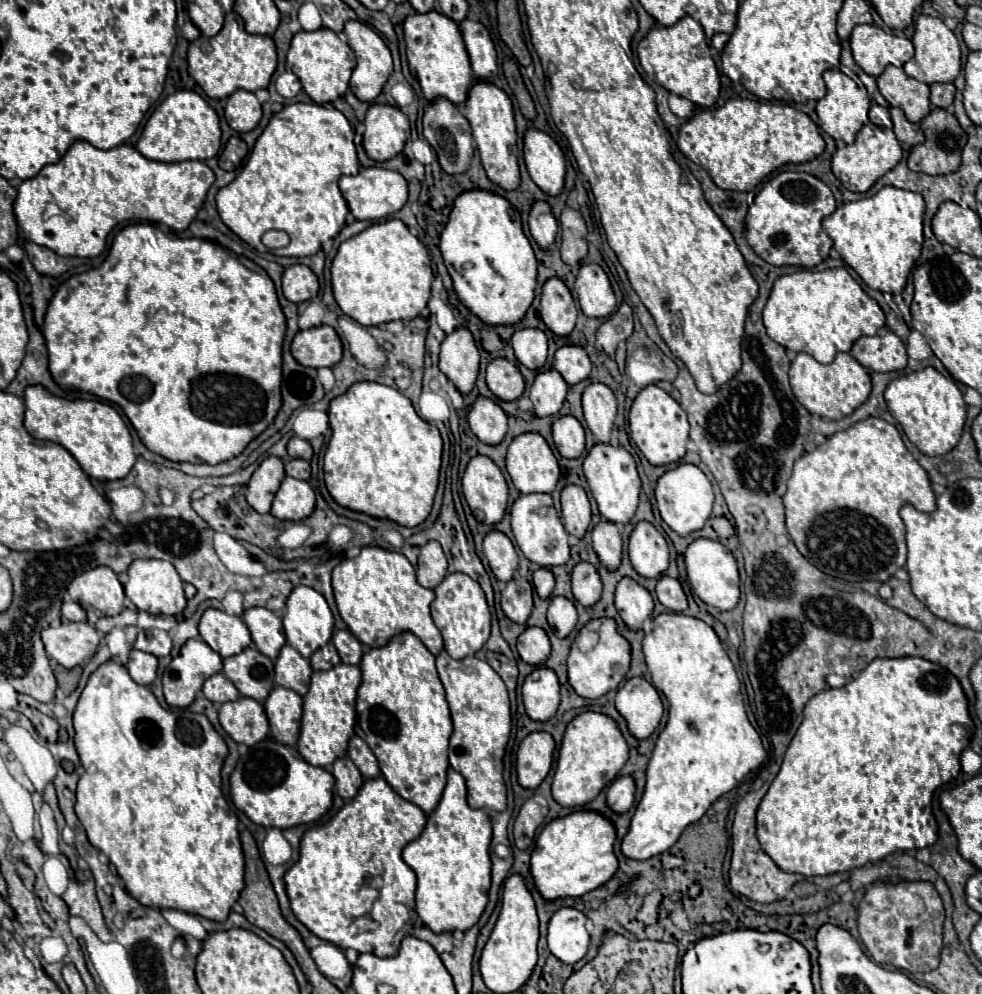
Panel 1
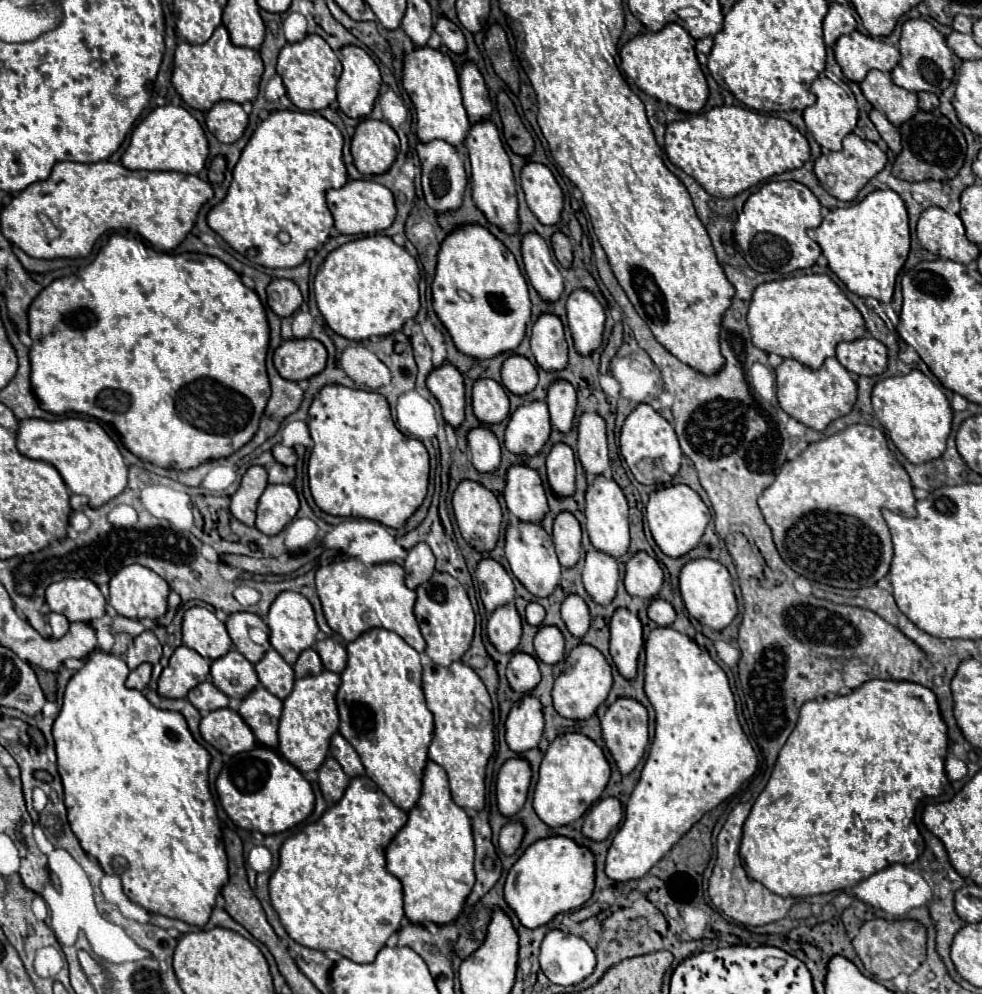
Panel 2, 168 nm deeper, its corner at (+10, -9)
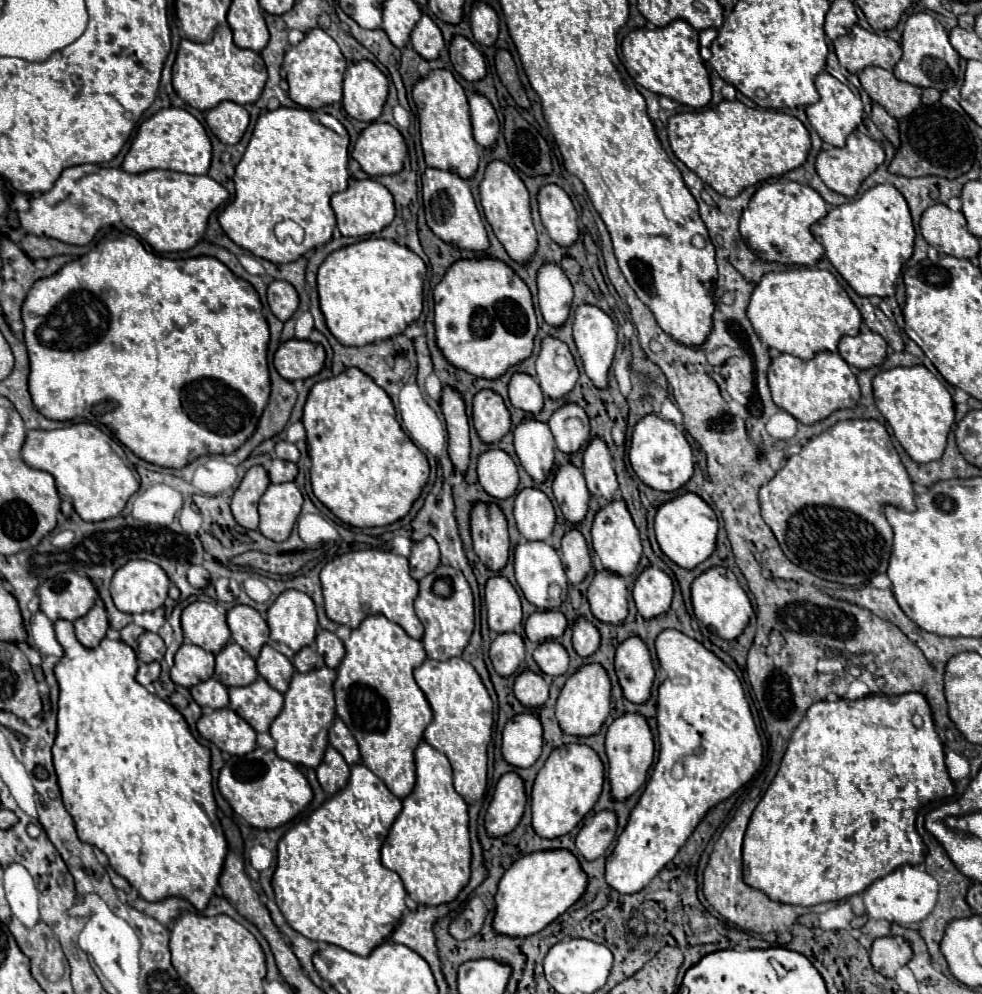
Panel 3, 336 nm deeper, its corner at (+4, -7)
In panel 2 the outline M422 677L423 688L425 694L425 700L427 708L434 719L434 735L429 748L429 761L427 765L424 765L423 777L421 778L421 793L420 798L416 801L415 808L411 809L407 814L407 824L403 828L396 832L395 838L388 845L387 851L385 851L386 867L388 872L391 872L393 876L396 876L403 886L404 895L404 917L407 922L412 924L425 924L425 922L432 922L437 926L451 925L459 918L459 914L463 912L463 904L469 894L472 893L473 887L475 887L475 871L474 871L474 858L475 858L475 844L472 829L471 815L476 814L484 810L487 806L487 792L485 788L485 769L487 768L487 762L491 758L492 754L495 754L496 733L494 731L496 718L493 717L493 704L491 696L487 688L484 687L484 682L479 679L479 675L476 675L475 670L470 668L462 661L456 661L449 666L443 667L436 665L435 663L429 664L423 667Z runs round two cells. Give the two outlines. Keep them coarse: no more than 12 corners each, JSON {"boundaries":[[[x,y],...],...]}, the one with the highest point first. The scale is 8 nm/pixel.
{"boundaries":[[[462,661],[423,667],[429,760],[453,802],[487,806],[491,696]],[[424,765],[385,851],[405,920],[451,925],[475,887],[471,814]]]}

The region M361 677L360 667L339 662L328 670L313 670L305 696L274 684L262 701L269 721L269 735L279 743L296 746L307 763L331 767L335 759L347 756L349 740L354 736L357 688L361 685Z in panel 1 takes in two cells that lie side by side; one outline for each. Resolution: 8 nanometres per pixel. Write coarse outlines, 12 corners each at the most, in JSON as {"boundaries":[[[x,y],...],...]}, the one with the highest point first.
{"boundaries":[[[360,667],[313,670],[296,743],[329,768],[354,736]],[[274,684],[262,704],[269,735],[296,746],[302,696]]]}

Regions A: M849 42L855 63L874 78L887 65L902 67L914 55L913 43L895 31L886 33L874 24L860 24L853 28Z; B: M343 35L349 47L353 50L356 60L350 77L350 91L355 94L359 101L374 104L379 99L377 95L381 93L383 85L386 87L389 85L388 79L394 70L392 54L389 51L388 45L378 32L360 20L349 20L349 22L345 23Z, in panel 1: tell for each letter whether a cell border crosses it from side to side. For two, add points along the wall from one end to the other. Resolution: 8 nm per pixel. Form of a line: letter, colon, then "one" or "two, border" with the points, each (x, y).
A: one
B: one

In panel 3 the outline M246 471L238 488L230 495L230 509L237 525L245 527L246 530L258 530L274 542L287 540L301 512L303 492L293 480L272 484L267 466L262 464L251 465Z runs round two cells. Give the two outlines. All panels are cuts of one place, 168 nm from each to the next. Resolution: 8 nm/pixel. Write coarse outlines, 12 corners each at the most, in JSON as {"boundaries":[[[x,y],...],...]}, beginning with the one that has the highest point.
{"boundaries":[[[251,465],[230,495],[237,525],[255,531],[258,503],[271,482],[267,466]],[[290,480],[269,485],[258,503],[258,532],[289,538],[303,506]]]}

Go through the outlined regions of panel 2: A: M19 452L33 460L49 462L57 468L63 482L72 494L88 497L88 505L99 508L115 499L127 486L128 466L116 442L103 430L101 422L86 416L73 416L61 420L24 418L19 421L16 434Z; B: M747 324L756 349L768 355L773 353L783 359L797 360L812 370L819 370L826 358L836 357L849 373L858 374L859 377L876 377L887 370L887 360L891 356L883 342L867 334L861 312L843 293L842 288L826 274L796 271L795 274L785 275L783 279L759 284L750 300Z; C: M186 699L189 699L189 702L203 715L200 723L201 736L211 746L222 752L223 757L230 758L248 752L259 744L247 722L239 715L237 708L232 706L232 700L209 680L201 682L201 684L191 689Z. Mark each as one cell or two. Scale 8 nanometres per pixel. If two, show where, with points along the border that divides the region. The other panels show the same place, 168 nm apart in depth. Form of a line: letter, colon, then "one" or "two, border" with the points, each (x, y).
A: one
B: two, border (866, 334), (851, 341), (842, 341), (835, 348), (836, 356)
C: two, border (231, 706), (213, 709), (203, 716)

